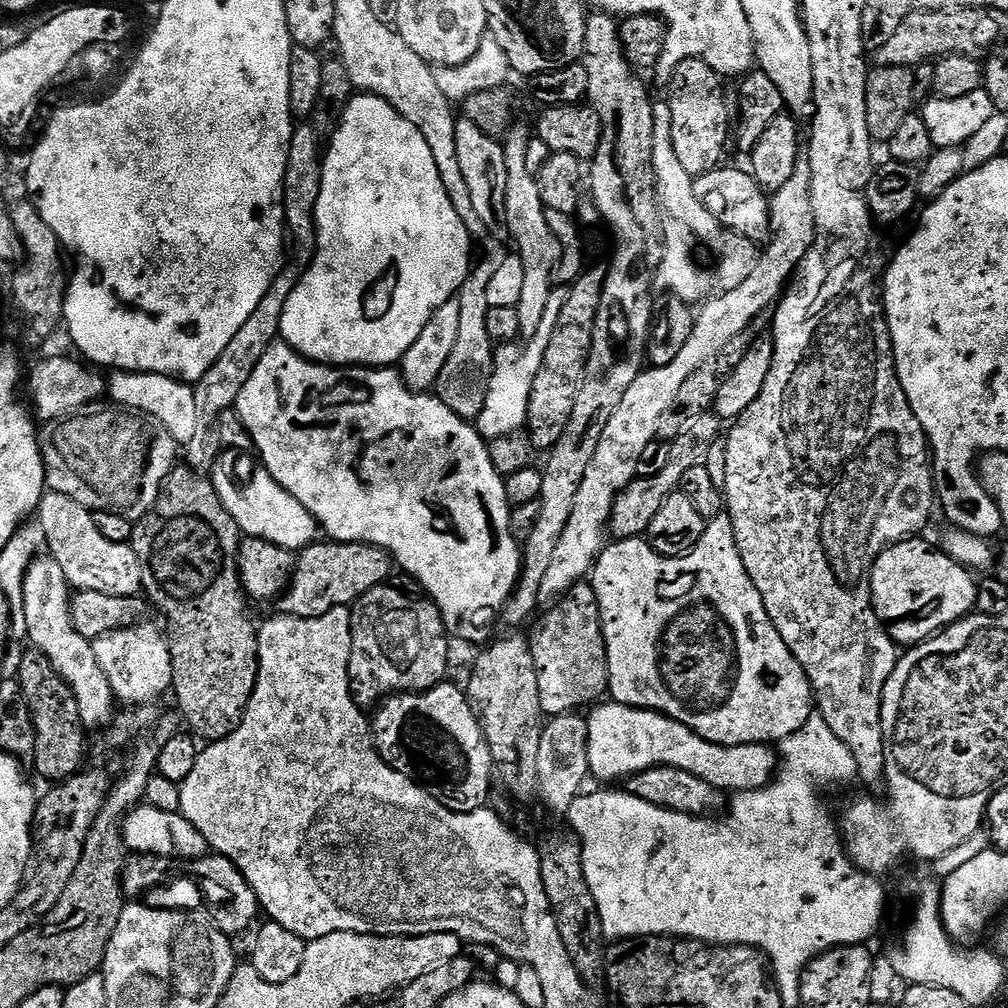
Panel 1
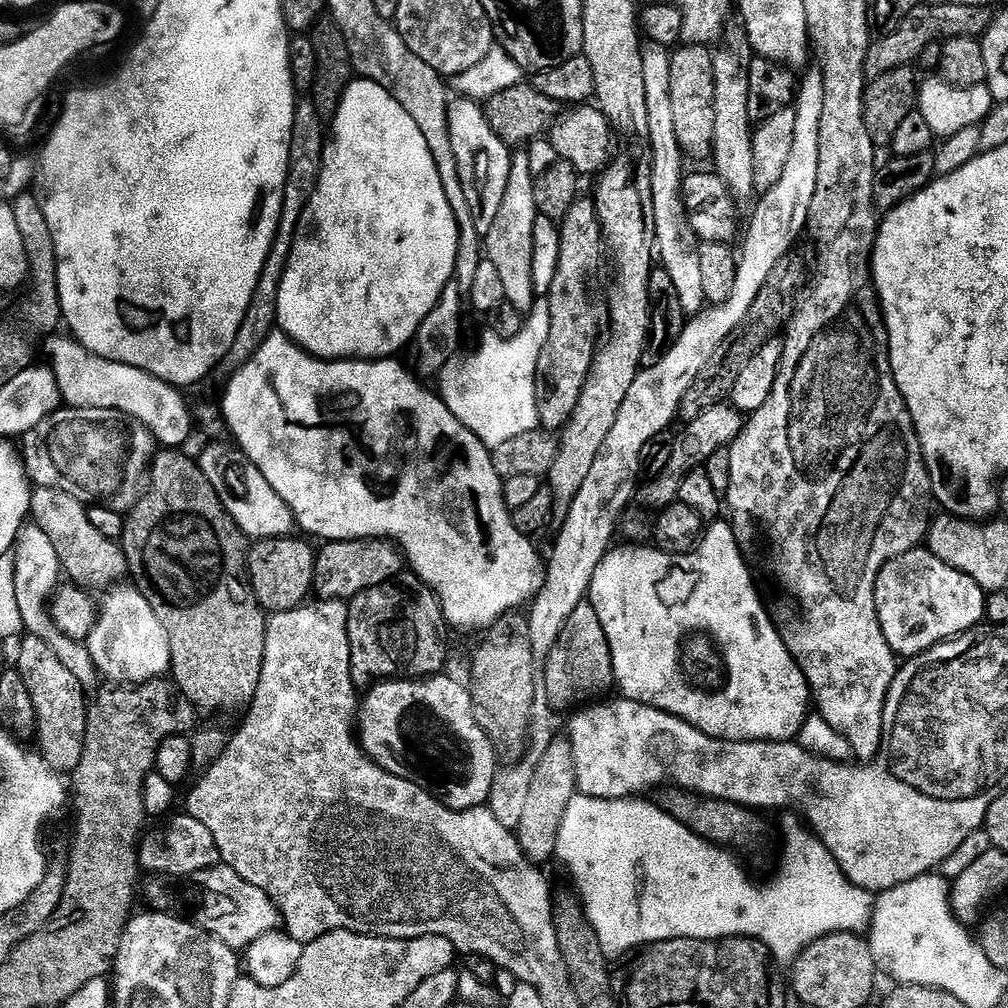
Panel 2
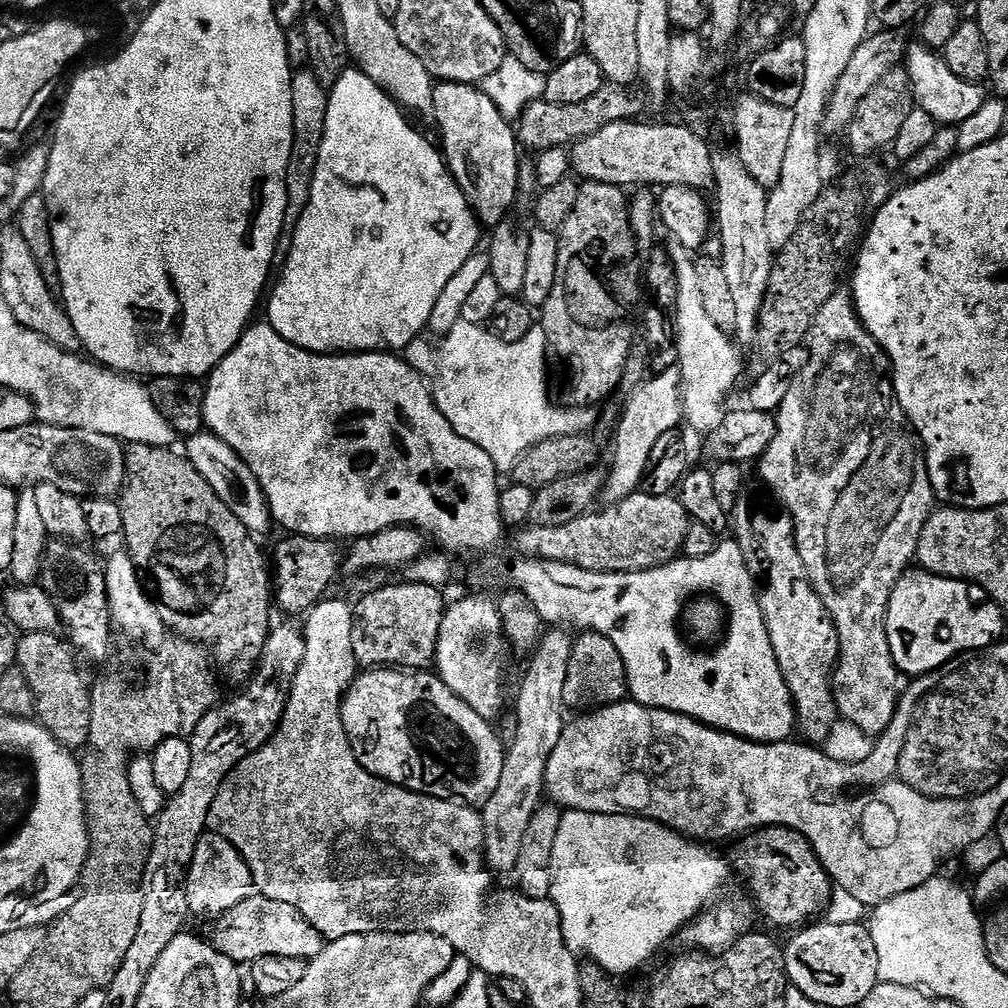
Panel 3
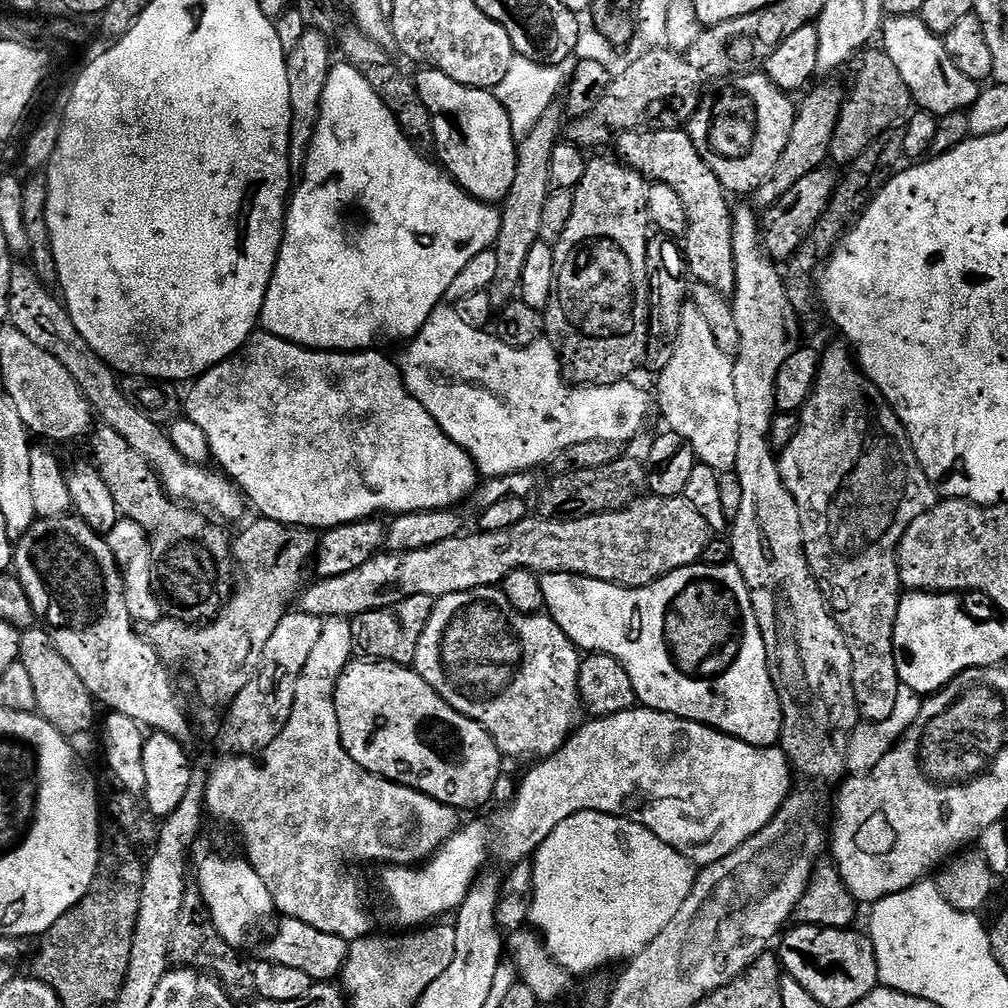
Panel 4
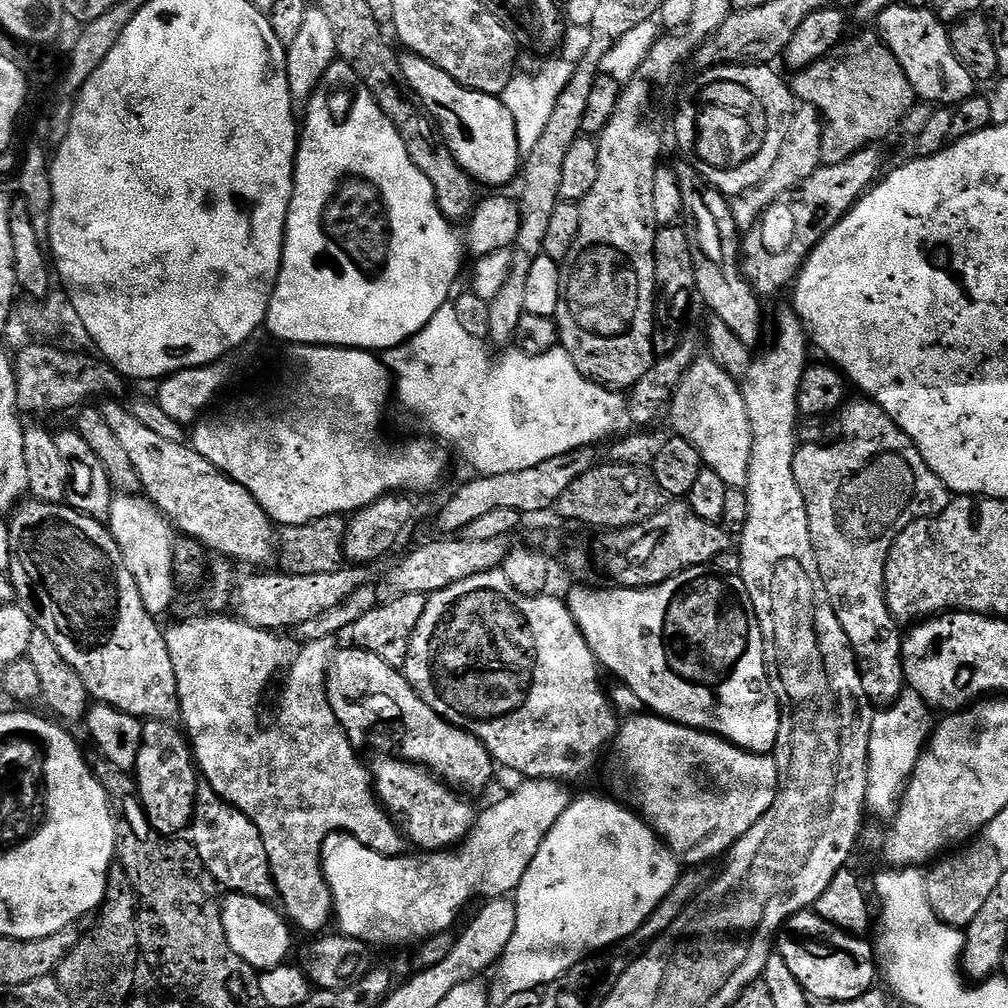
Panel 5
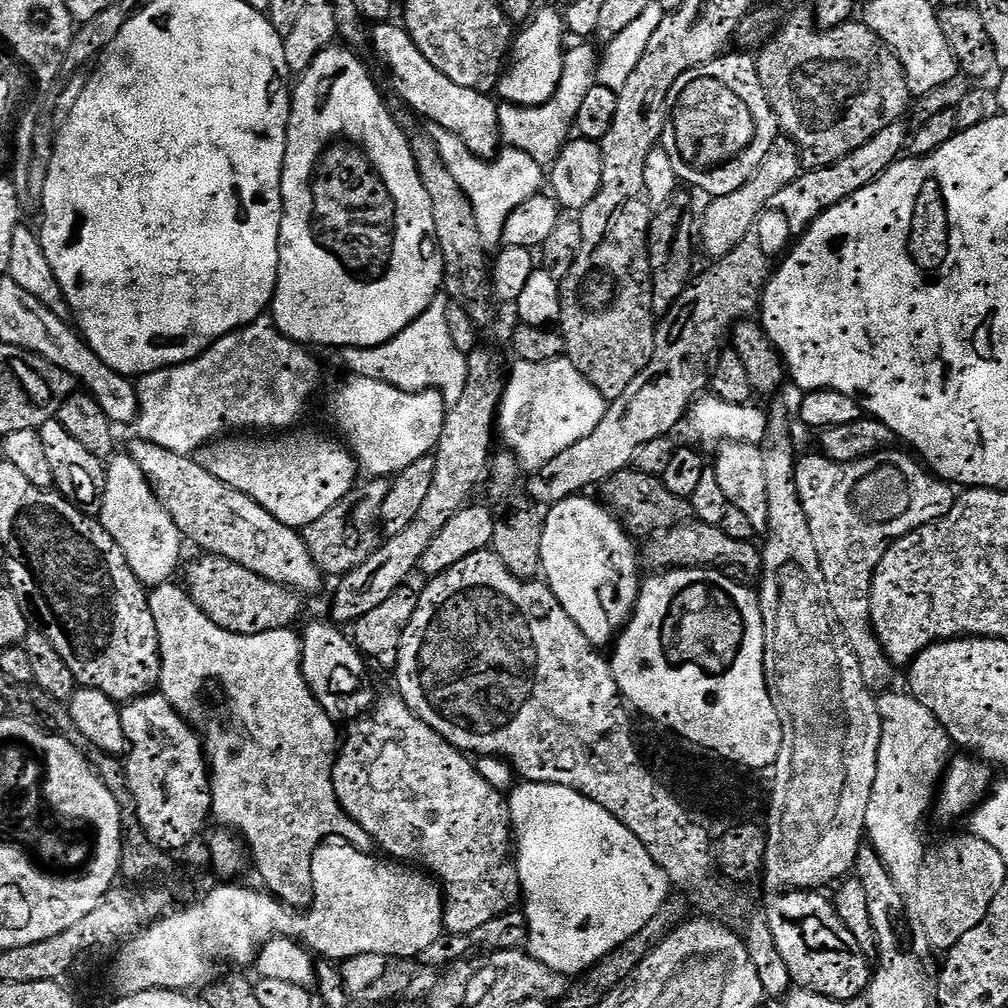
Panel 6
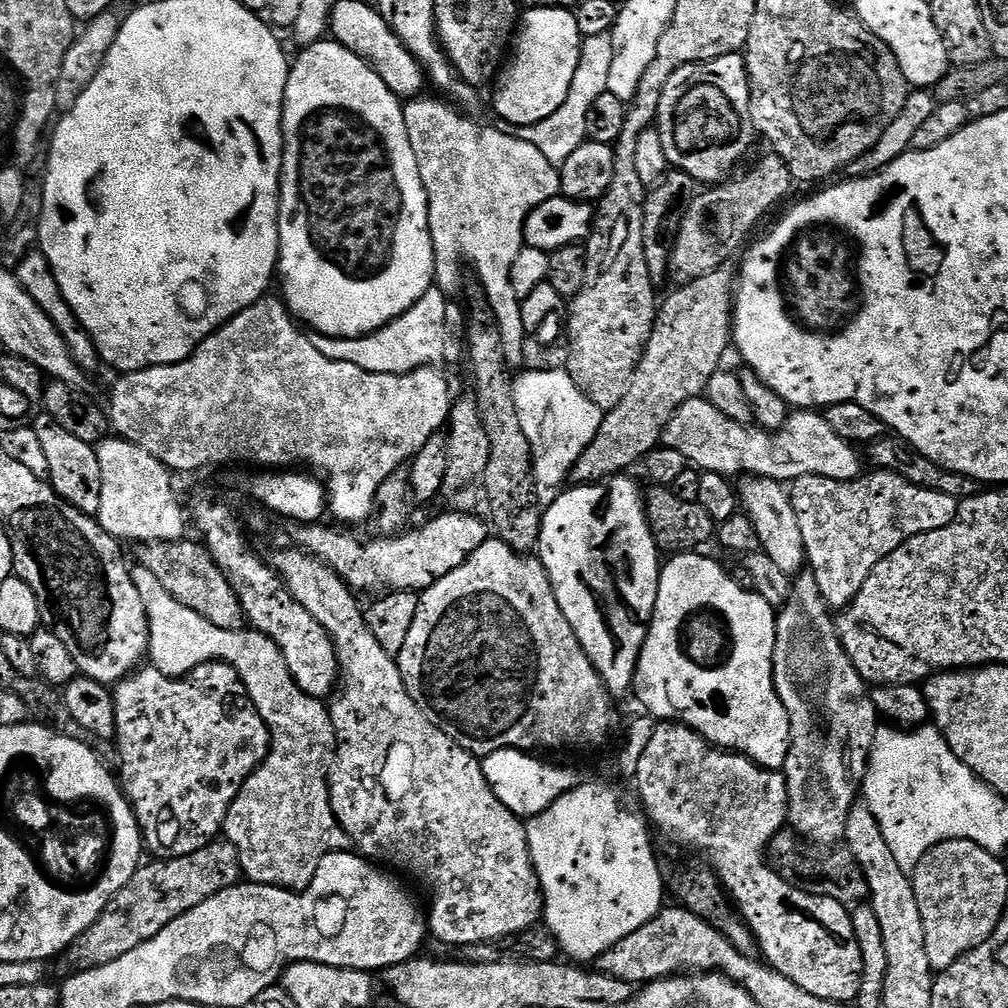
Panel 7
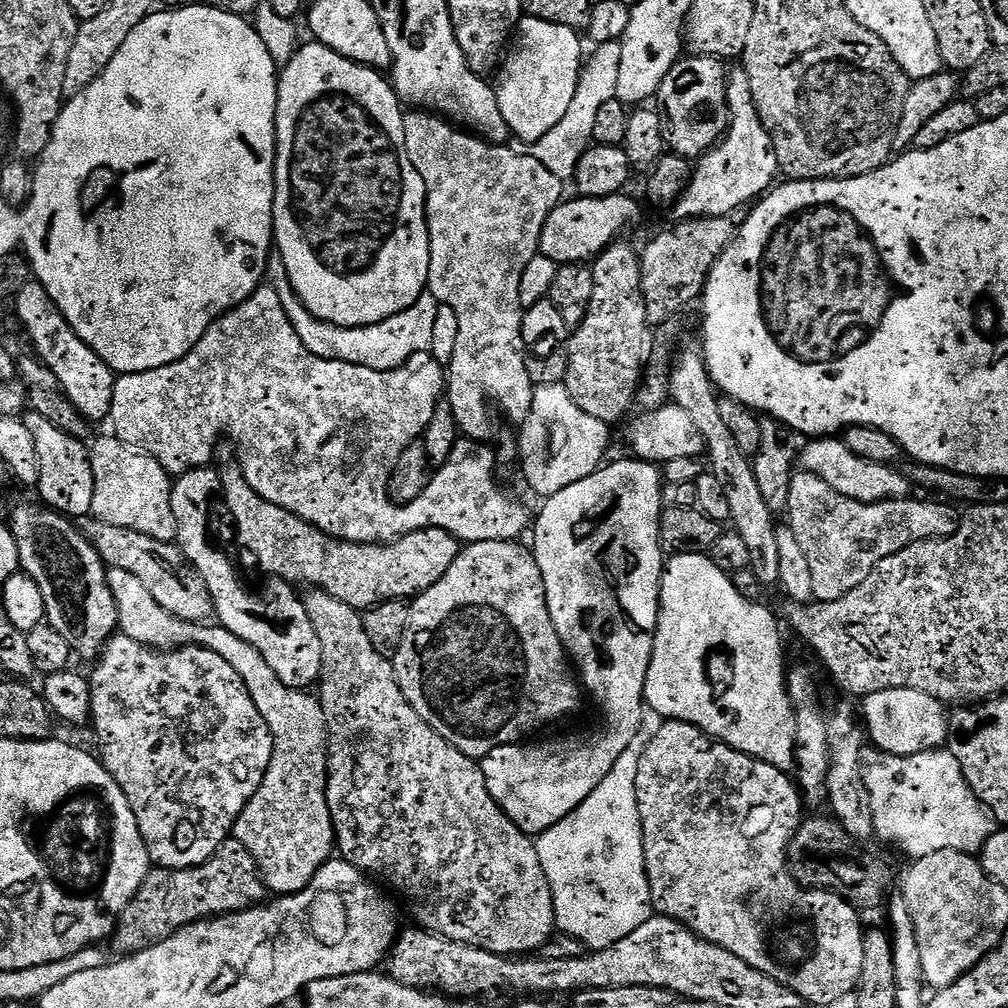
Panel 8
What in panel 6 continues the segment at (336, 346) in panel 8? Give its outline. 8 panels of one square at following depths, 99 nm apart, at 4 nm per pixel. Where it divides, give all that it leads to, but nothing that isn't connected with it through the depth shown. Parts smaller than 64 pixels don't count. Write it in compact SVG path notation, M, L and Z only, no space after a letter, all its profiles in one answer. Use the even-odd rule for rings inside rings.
M447 295L435 296L430 302L430 306L422 315L414 318L414 322L410 322L410 326L406 326L406 330L402 330L394 338L390 338L386 343L380 344L376 348L343 349L344 364L349 368L347 371L357 376L385 380L390 386L398 386L398 390L406 390L410 394L425 394L424 392L433 388L434 391L444 395L445 405L456 404L458 398L462 398L462 390L466 386L468 358L465 352L456 345L450 334L450 326L448 325L449 303Z

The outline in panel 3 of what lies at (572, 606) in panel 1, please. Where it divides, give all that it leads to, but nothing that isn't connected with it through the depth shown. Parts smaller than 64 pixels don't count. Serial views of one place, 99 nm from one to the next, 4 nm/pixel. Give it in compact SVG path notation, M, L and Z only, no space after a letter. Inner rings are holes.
M581 631L572 642L565 688L561 696L563 707L595 710L621 703L628 695L628 675L624 669L622 654L614 650L614 642L597 632Z

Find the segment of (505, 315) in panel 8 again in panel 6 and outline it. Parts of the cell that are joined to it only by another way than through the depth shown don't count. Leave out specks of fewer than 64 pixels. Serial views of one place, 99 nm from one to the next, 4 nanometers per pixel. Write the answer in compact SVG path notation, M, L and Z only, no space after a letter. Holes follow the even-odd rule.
M436 126L431 129L430 135L438 146L438 154L442 154L442 162L446 162L446 170L454 174L454 182L462 186L466 198L474 206L474 218L478 218L478 230L482 234L485 245L499 245L504 239L506 218L522 206L530 198L541 195L546 184L545 169L522 150L505 147L491 158L477 156L450 130Z

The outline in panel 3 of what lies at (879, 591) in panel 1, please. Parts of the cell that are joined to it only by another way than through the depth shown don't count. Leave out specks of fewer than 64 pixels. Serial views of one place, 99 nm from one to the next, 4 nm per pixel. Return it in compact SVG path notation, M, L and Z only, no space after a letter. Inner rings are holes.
M916 566L903 572L890 594L890 602L884 619L886 638L890 642L890 654L896 664L897 673L908 675L908 678L924 676L961 654L975 654L982 648L989 648L1005 635L1004 620L1006 613L991 602L972 604L968 597L969 585L963 580L952 580L949 576L935 576Z

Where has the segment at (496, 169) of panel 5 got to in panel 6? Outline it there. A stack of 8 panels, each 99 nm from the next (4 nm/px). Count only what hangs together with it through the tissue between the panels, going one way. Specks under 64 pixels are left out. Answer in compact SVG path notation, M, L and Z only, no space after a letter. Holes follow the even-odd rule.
M396 22L377 24L370 32L370 48L388 67L392 80L396 83L396 92L405 100L407 107L417 117L425 116L433 120L433 125L450 130L470 146L477 156L491 158L501 151L500 109L491 95L466 90L466 86L458 86L458 82L450 82L446 74L434 70L430 62L426 62L426 54L414 46L408 29Z

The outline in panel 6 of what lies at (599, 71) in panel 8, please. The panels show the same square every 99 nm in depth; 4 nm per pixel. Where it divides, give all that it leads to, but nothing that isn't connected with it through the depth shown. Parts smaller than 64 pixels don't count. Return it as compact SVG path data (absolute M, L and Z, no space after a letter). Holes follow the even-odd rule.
M585 42L582 46L566 52L561 82L556 93L546 103L536 107L501 103L500 134L503 143L509 148L517 148L530 154L541 166L551 165L552 161L558 158L573 131L576 115L582 106L582 98L586 98L586 94L590 94L592 87L597 84L597 67L598 52L596 54L591 48L591 43Z

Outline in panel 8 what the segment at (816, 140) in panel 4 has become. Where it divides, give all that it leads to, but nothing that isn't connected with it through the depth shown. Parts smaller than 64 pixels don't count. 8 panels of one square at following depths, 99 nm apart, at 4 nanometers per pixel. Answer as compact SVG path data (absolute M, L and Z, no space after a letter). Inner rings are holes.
M697 216L695 220L681 220L673 223L673 228L660 232L639 253L640 273L642 274L642 294L648 311L649 325L664 324L675 312L683 310L687 304L701 299L708 275L716 265L716 259L729 248L738 231L738 224L732 216Z

